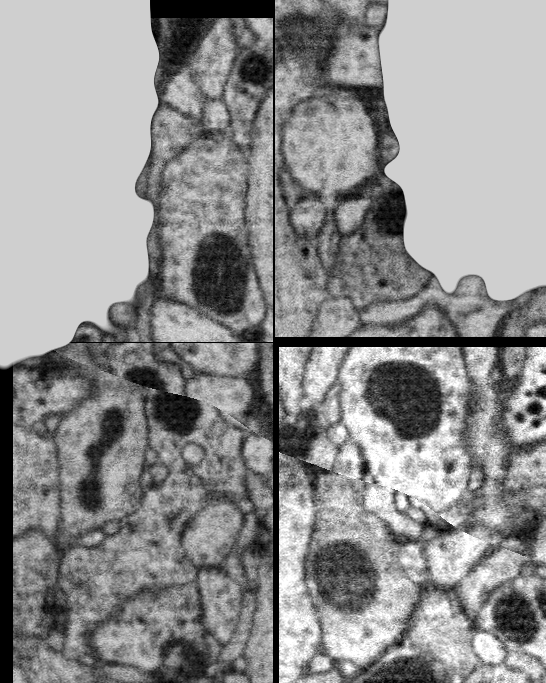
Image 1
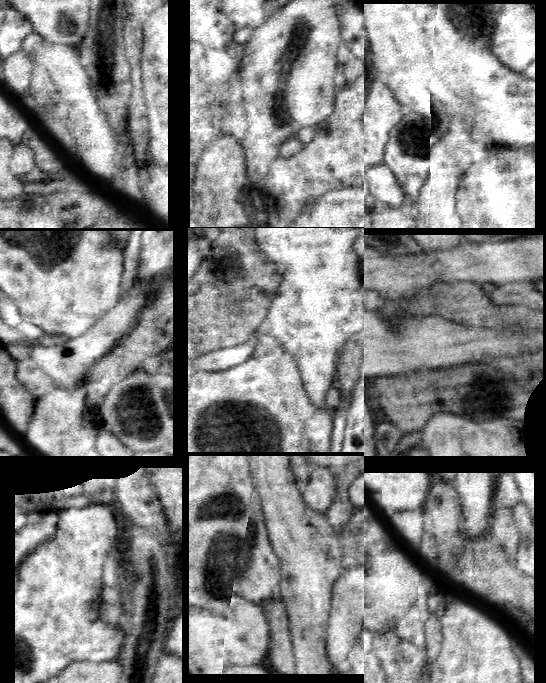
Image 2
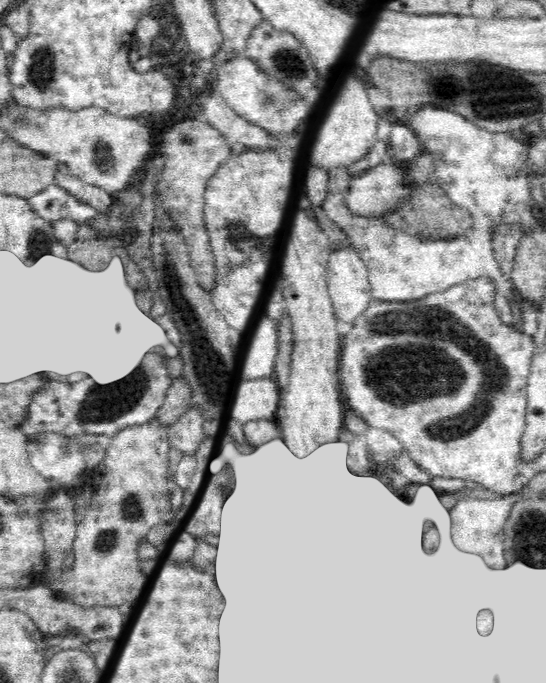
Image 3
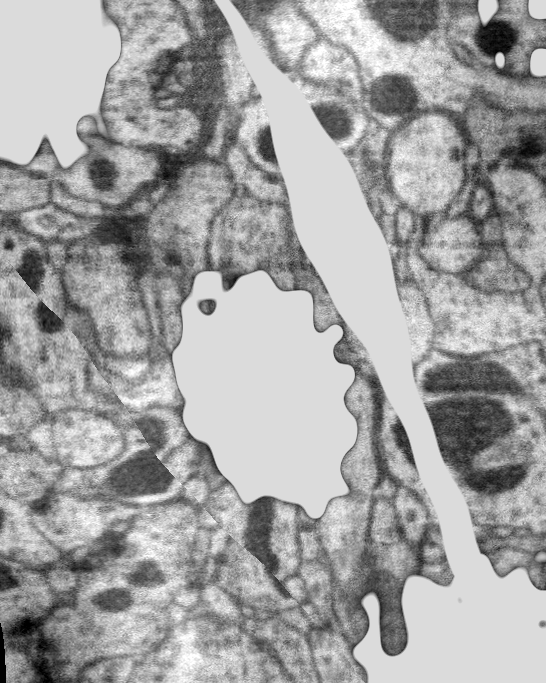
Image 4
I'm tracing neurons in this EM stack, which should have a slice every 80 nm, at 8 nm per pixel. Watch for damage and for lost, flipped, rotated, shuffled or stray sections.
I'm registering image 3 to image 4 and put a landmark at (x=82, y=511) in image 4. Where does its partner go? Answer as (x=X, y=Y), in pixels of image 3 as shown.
(x=71, y=439)

